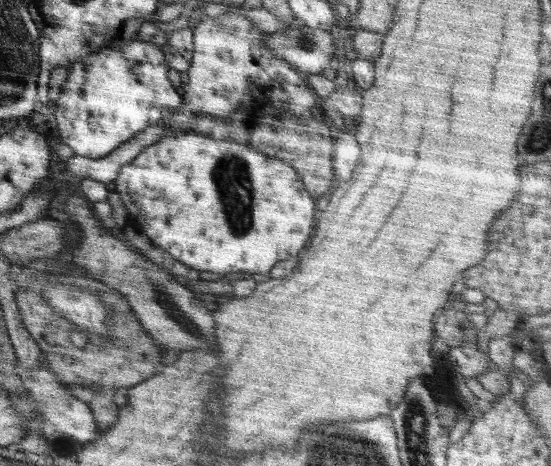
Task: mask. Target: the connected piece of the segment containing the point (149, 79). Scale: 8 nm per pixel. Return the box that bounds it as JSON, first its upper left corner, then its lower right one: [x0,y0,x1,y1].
[52,38,183,158]

